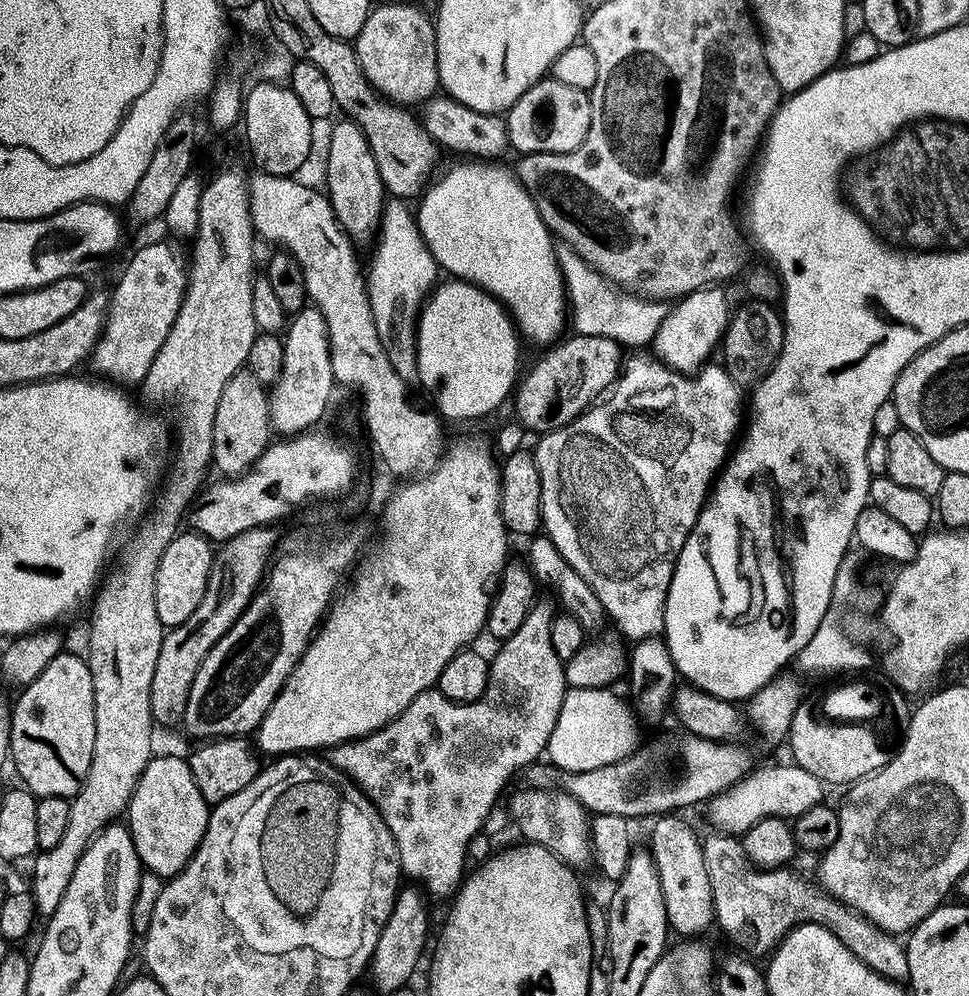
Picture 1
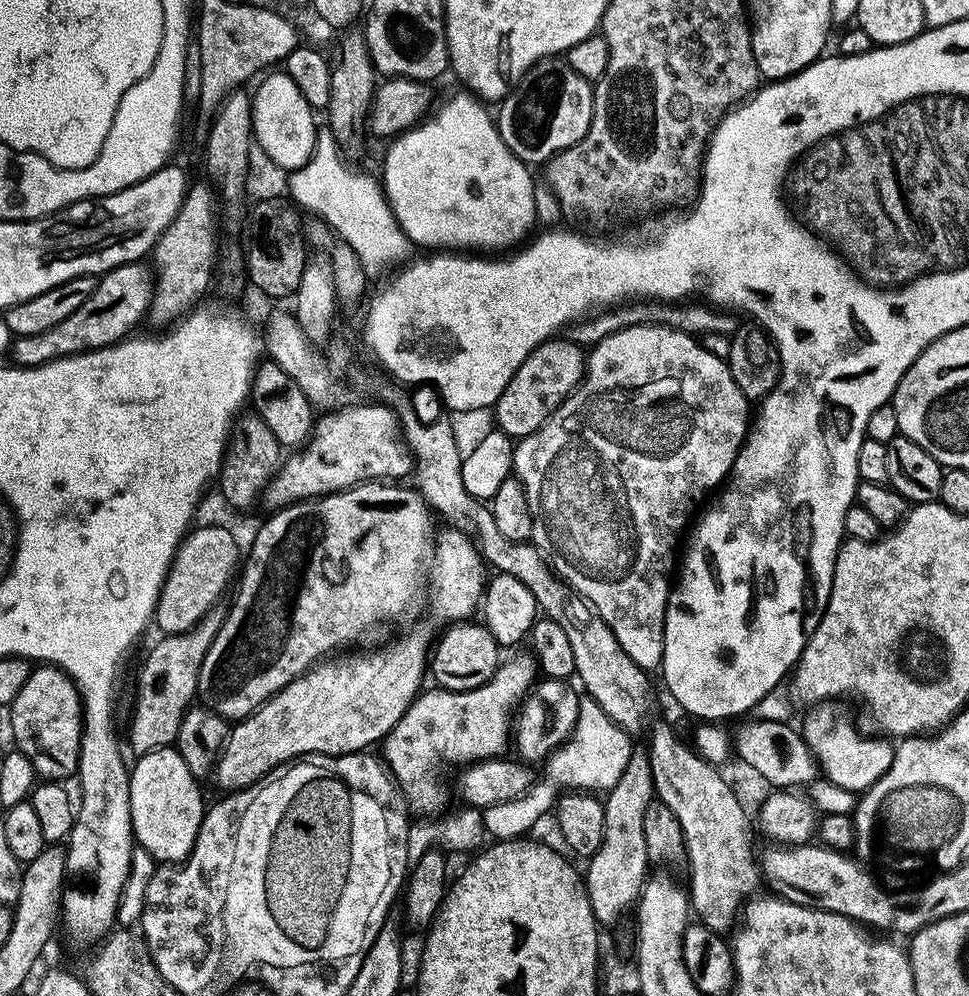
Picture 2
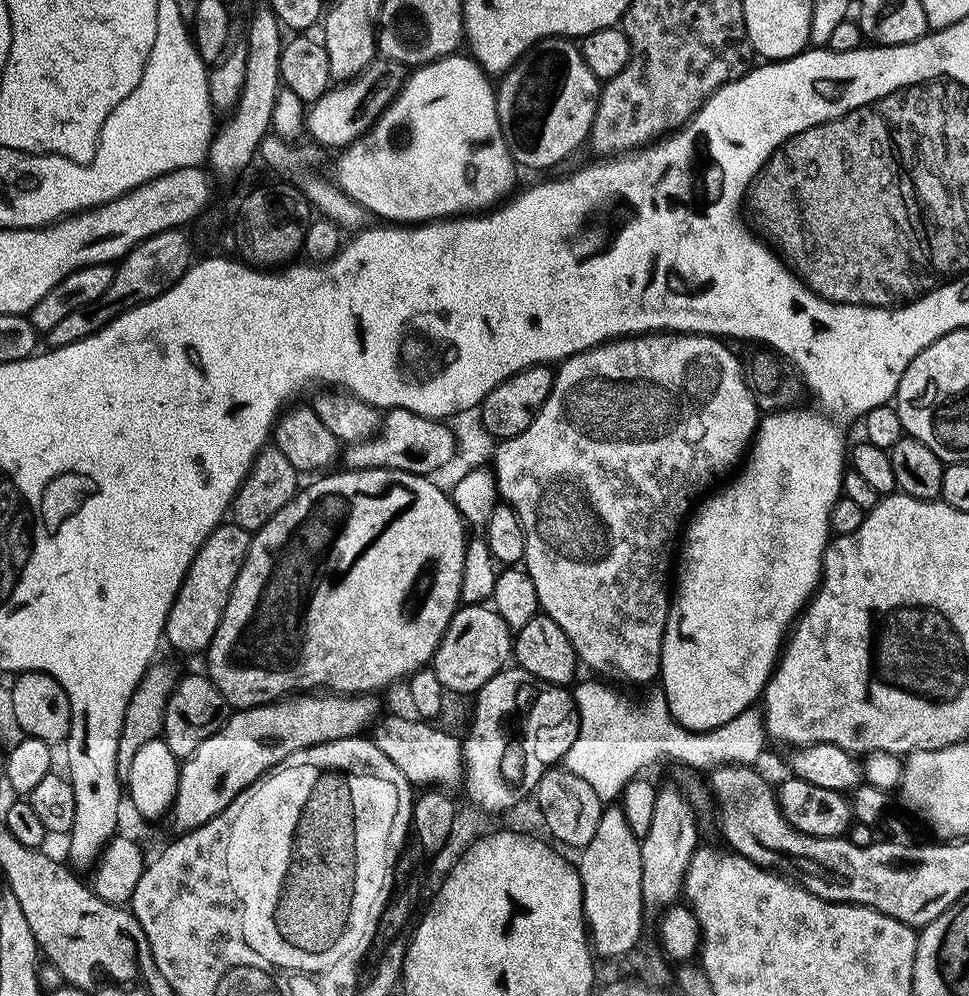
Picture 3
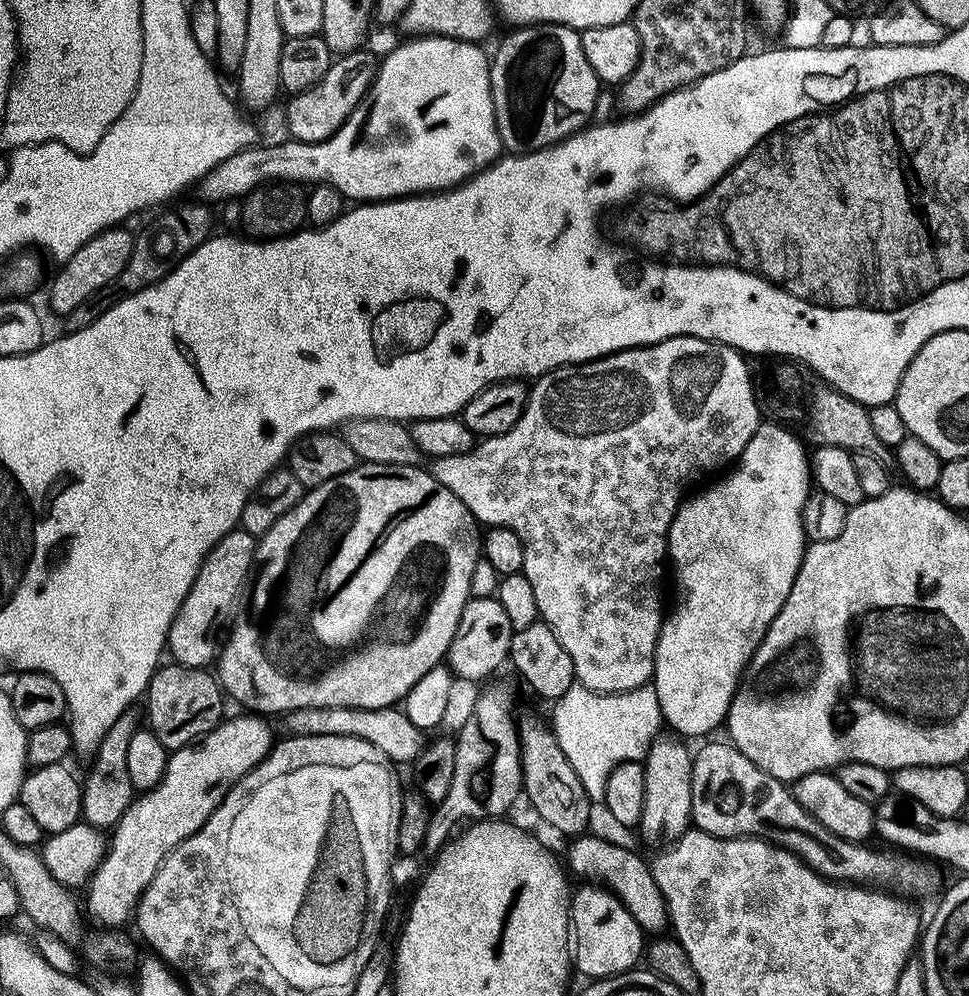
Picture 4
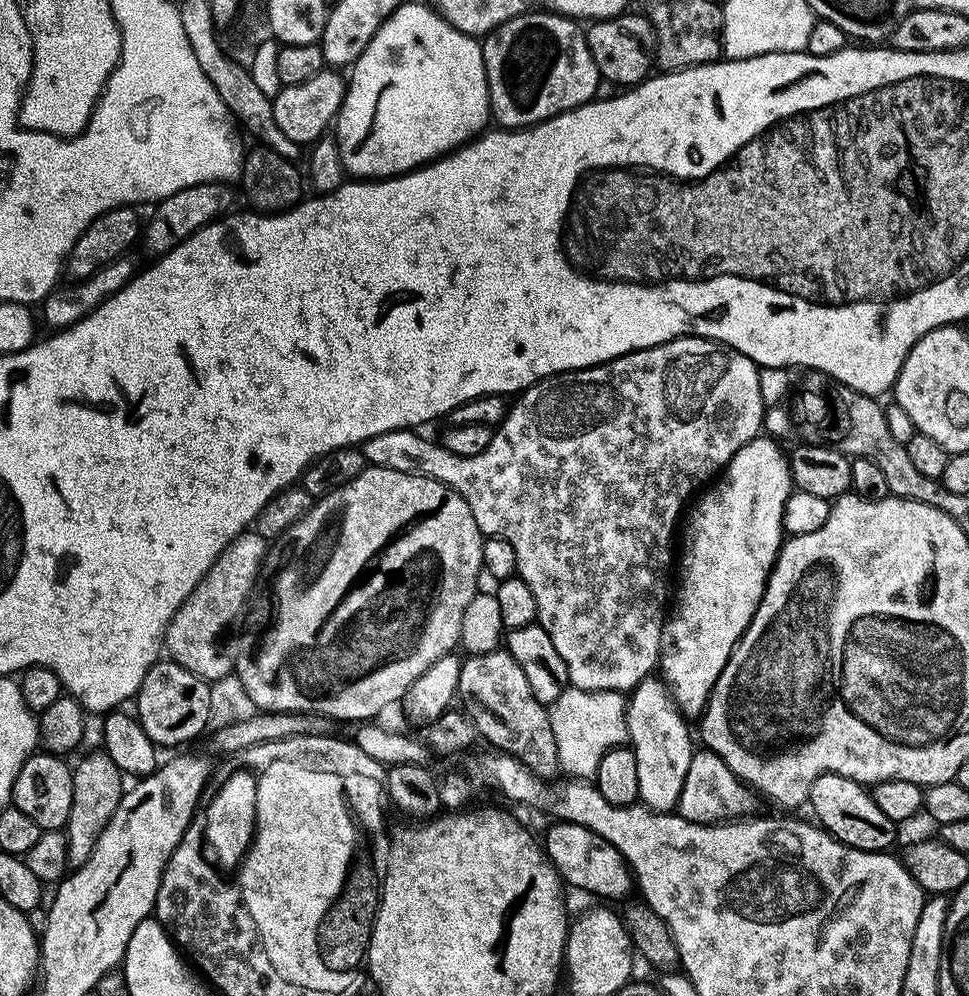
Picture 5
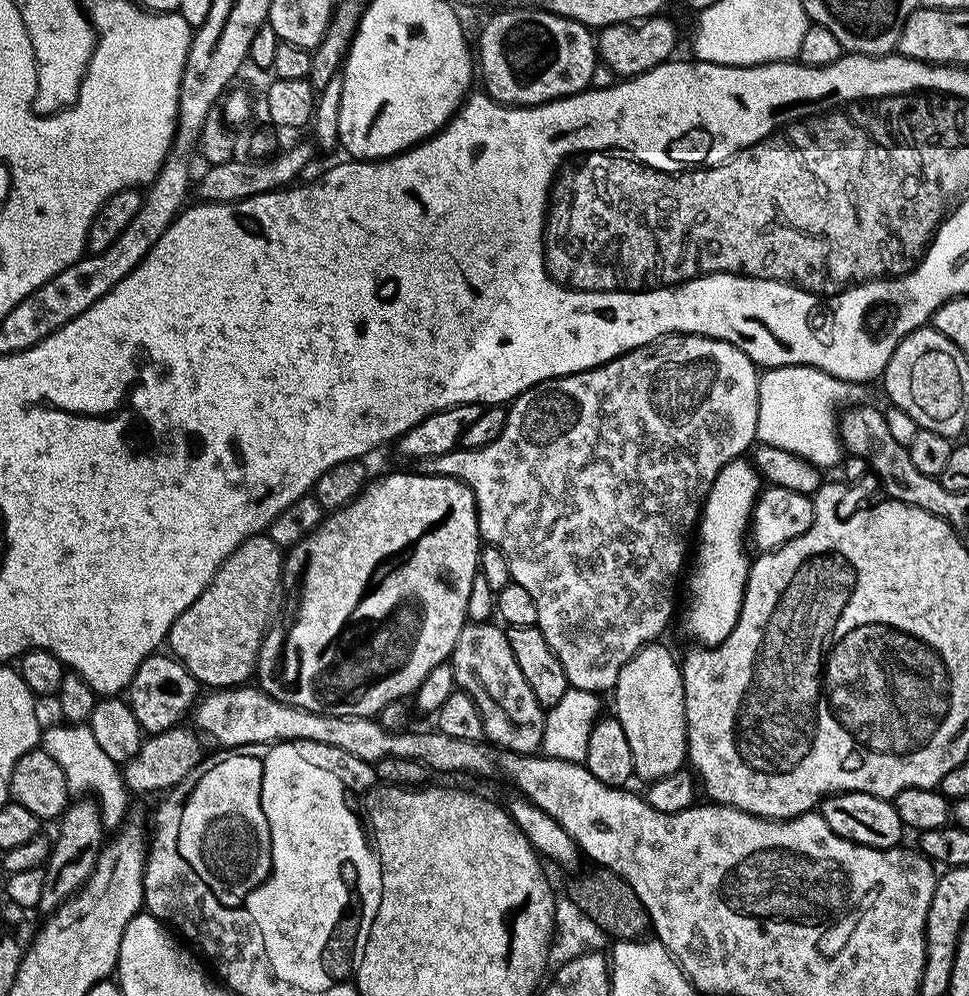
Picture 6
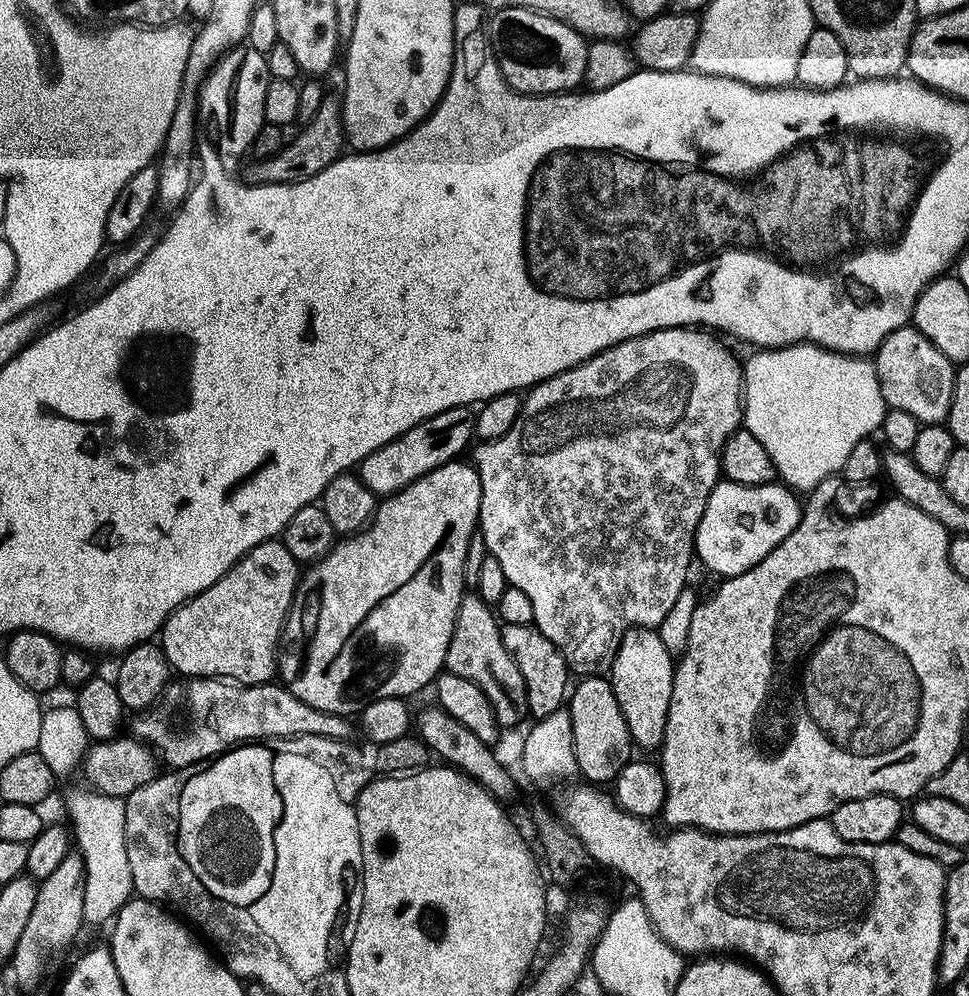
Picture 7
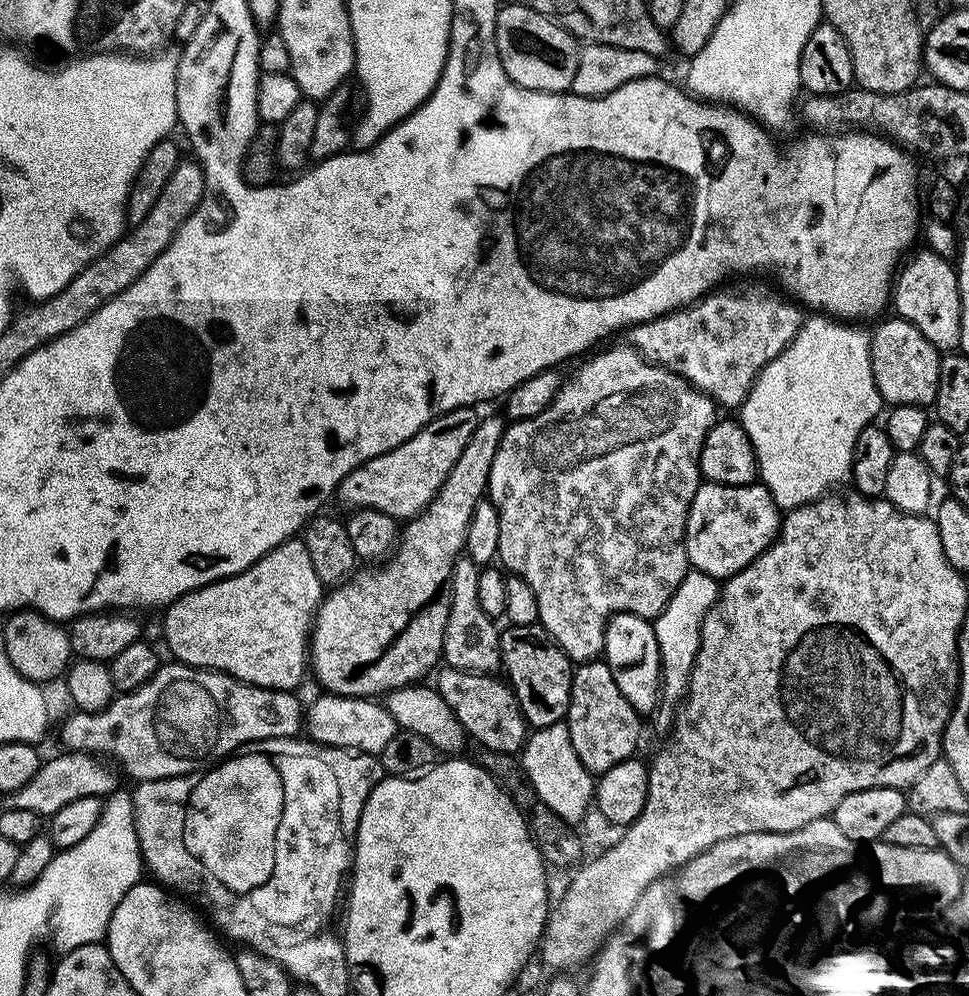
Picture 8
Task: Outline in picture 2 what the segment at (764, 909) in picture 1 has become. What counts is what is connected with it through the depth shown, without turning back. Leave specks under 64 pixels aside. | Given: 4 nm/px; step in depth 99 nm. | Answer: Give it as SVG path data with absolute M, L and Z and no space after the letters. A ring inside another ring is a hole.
M658 725L652 737L646 740L646 745L655 799L670 806L678 818L678 826L682 826L691 911L695 919L707 928L727 933L727 928L733 927L732 919L740 903L762 880L757 853L752 853L752 828L748 825L748 816L735 790L724 781L721 769L691 747L684 748L670 725Z

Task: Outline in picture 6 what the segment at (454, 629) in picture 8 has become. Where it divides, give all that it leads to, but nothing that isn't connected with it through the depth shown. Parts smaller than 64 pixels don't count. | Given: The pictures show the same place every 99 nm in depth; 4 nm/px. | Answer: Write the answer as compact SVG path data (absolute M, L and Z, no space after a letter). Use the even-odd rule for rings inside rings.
M465 623L464 628L458 634L458 642L454 642L450 665L455 687L459 691L470 694L470 698L474 698L478 706L478 712L482 714L487 743L505 752L514 752L522 756L530 756L543 749L546 709L538 702L538 698L534 698L534 690L530 690L530 682L526 682L526 674L522 674L522 666L518 666L518 658L514 658L514 650L510 650L507 631L499 623Z

